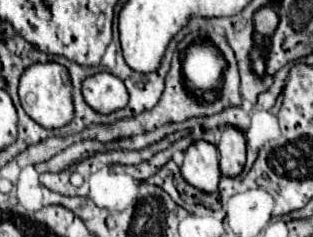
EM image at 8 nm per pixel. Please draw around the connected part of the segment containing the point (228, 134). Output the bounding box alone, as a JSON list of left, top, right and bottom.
[217,127,245,177]

